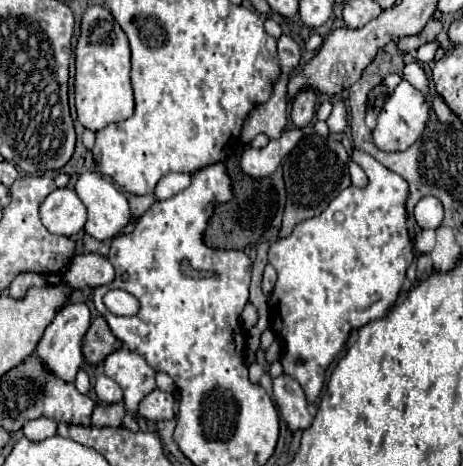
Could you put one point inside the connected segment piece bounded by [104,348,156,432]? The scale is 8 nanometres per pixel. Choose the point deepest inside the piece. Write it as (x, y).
(130, 370)

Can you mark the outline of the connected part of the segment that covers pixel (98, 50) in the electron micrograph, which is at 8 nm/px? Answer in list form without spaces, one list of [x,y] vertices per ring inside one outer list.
[[[88,6],[82,24],[80,38],[76,46],[76,112],[84,128],[98,132],[112,122],[122,122],[134,114],[134,96],[130,78],[131,51],[122,28],[112,18],[110,10],[104,6]]]

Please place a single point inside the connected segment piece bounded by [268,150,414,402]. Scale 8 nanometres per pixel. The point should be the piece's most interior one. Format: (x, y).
(338, 271)

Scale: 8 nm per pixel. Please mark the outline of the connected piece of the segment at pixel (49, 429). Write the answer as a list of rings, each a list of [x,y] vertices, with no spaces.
[[[36,418],[36,420],[26,422],[22,432],[30,440],[44,440],[44,438],[54,436],[58,432],[58,424],[52,418]]]

